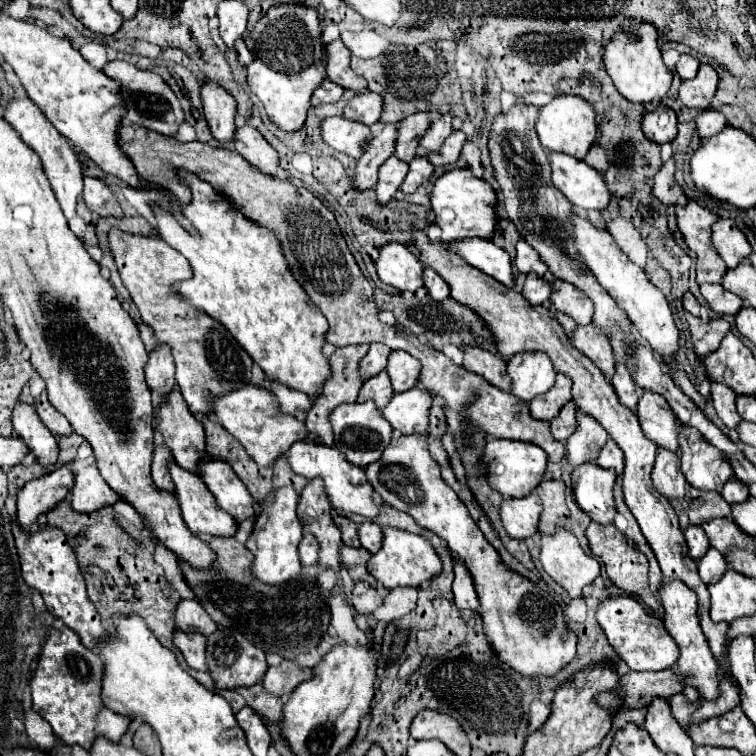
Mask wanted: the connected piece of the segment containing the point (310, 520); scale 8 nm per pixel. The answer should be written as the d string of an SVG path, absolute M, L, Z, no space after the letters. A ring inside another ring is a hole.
M310 480L298 502L298 518L320 542L320 564L332 570L340 568L340 530L332 520L332 506L324 496L324 482Z

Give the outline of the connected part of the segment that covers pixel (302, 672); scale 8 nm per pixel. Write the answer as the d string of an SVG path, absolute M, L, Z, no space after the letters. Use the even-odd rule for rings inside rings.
M282 660L280 666L270 666L262 684L264 688L274 694L274 696L284 696L290 694L300 682L312 678L312 668L302 668L296 662Z

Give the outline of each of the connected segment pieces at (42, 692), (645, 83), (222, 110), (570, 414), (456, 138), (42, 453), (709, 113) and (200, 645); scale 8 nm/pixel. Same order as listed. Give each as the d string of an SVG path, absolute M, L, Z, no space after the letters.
M68 626L52 628L48 640L42 646L38 656L38 668L32 676L32 708L46 718L52 726L54 734L68 746L82 746L86 750L92 748L92 742L100 736L110 742L118 742L126 732L132 720L128 716L120 716L102 704L100 688L104 680L104 666L100 664L100 656L94 650L82 646L76 632Z
M624 20L622 26L614 32L612 40L604 44L602 60L604 60L606 72L612 78L616 90L634 104L642 104L642 106L658 104L666 96L672 84L672 72L662 62L662 54L656 40L658 40L658 32L654 24Z
M204 82L200 86L200 100L204 106L204 116L212 130L212 136L220 142L234 140L234 114L236 114L236 100L216 82Z
M574 402L564 404L564 408L550 422L550 426L552 426L552 434L556 436L556 440L566 442L568 436L572 436L572 432L576 432L576 404Z
M456 130L456 132L452 132L452 134L446 138L444 146L442 146L438 152L430 152L430 154L426 154L426 156L430 158L430 162L432 162L434 166L454 164L454 162L460 158L460 150L462 150L462 146L464 146L466 140L468 140L466 134L464 134L462 130Z
M18 402L12 412L14 430L24 438L30 452L36 456L36 462L44 468L50 468L58 460L58 442L52 432L42 424L32 404Z
M704 110L696 118L696 130L702 140L710 140L718 132L722 132L726 126L728 126L728 122L726 122L724 114L716 112L716 110Z
M176 630L172 642L184 654L190 668L194 668L194 670L206 670L208 668L206 658L204 658L204 652L206 652L206 638L204 636L196 636L196 632L186 634L186 632Z

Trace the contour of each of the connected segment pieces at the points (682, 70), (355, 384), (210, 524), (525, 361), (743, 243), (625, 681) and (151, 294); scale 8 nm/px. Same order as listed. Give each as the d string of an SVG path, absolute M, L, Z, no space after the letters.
M682 54L680 60L676 62L676 72L680 74L682 80L692 80L698 72L698 66L700 66L700 62L696 58L692 58L688 54Z
M360 344L360 346L348 346L348 348L338 348L332 356L330 356L330 366L332 366L332 378L324 384L324 394L320 398L314 400L314 406L310 408L308 416L306 416L306 428L308 432L314 432L320 436L322 444L330 446L334 440L334 432L332 426L328 424L328 416L332 414L332 410L340 404L346 402L356 402L358 400L358 392L362 388L362 384L366 382L366 378L360 376L360 360L366 356L368 346Z
M170 464L170 474L176 484L176 496L182 506L182 518L194 534L210 536L234 536L238 524L224 512L212 492L206 488L202 478L194 472Z
M522 352L508 360L508 376L512 378L512 396L532 400L552 388L556 370L542 352Z
M730 218L716 220L712 226L712 242L728 268L736 268L736 264L752 252L744 232Z
M674 668L660 672L634 672L630 670L620 678L620 690L624 694L624 708L648 706L654 698L668 700L684 690L680 684L680 674Z
M118 228L110 230L108 240L120 278L138 306L142 320L154 328L156 342L172 346L176 360L176 382L188 402L190 412L212 414L212 408L208 408L208 396L224 396L224 392L248 384L252 378L252 358L220 322L186 304L172 290L172 284L192 278L192 266L184 260L184 256L180 256L180 252L170 248L164 240L132 236Z

